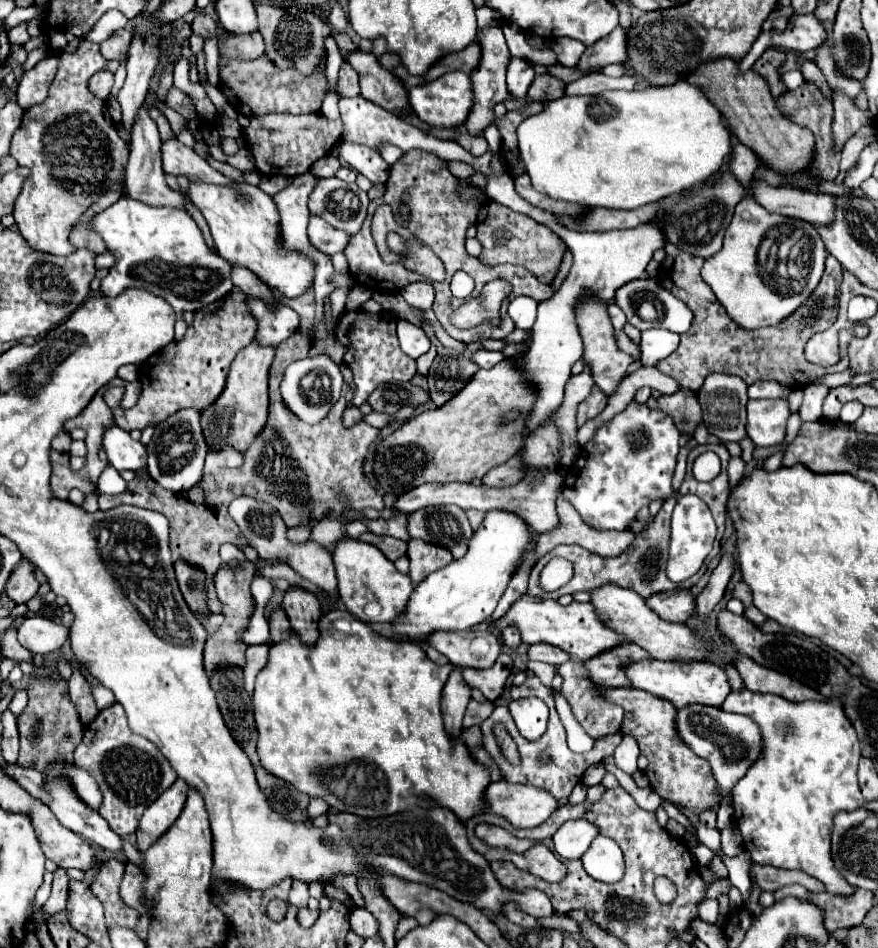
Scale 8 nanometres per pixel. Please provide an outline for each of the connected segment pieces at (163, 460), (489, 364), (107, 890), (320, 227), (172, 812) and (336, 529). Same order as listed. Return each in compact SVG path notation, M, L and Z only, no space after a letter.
M180 409L176 415L170 415L166 421L156 425L148 449L148 475L164 489L170 491L188 491L194 487L204 469L204 457L208 453L206 441L200 429L200 413L196 409Z
M478 349L472 353L472 361L476 365L480 365L482 369L492 369L498 361L502 361L502 353L496 353L496 351L488 351L488 349Z
M118 859L102 861L90 885L90 891L102 901L106 915L120 915L122 927L134 927L138 913L126 907L118 895L118 885L122 881L122 875L124 875L124 861L118 861Z
M310 215L310 223L308 223L308 237L310 243L320 249L326 255L334 255L338 251L342 251L350 239L350 235L346 235L344 231L338 231L334 227L330 227L322 217L318 215Z
M176 779L170 791L164 791L160 799L156 799L142 815L138 825L138 849L146 851L150 845L158 841L162 833L166 833L172 823L180 817L184 809L184 801L188 797L188 785L184 779Z
M324 517L324 519L320 519L320 521L314 525L310 539L314 539L314 541L318 539L318 543L320 543L320 545L330 547L330 545L332 545L336 539L340 539L344 533L346 533L346 529L342 527L342 523L340 523L340 521Z

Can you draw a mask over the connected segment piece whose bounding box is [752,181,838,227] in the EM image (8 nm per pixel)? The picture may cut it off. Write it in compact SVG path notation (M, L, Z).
M754 181L756 201L772 213L802 219L812 225L830 225L834 221L834 195L798 187L770 187L768 183Z

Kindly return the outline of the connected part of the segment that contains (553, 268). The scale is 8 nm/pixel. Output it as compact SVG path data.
M486 201L480 207L476 237L484 247L480 253L482 263L486 263L486 265L512 263L512 265L526 267L544 285L550 285L552 279L556 277L562 255L566 251L566 245L562 243L562 239L558 239L558 235L554 235L554 231L550 231L550 227L534 223L534 219L530 219L528 215L510 211L508 207L502 207L500 203L494 203L494 201Z

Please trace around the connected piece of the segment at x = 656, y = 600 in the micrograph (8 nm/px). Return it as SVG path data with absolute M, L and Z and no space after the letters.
M690 589L654 593L646 597L646 603L666 621L684 623L690 615L694 615L694 595L690 593Z

